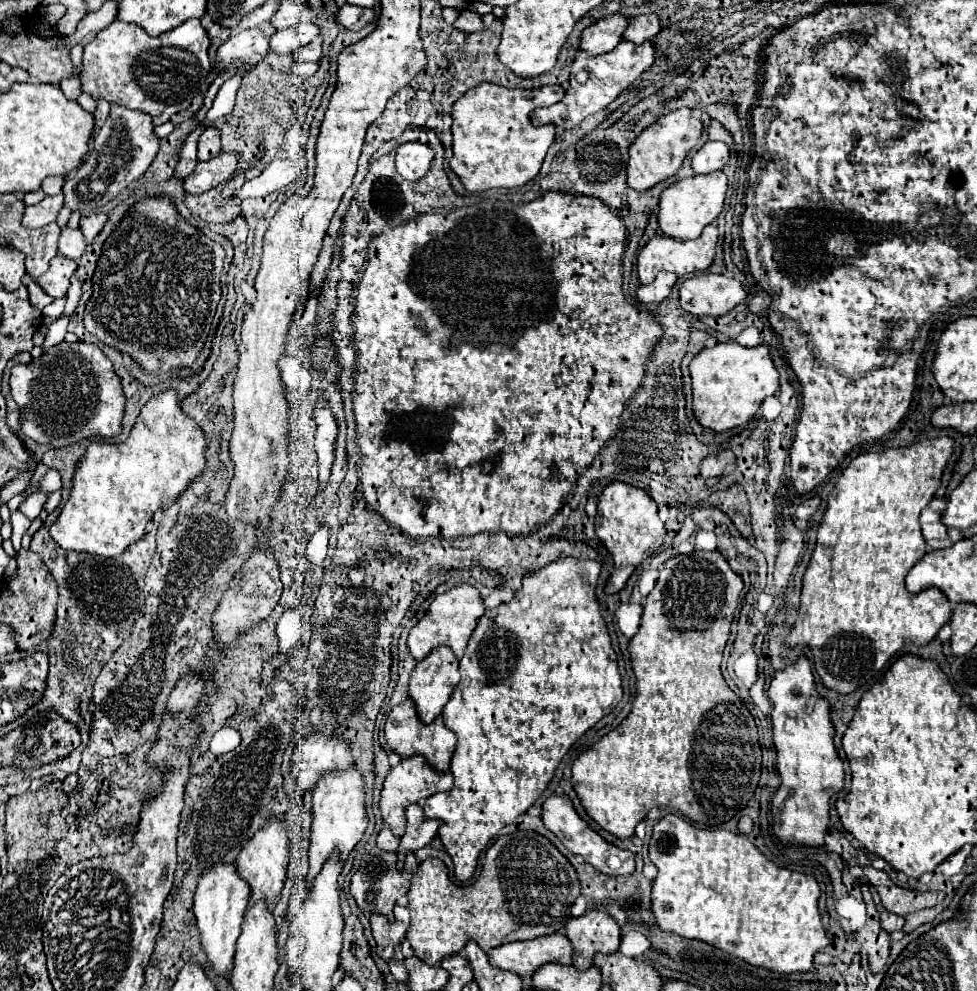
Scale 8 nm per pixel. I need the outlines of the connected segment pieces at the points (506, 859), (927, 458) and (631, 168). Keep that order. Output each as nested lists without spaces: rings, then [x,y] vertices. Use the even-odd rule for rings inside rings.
[[[519,829],[511,835],[501,835],[485,853],[483,871],[471,885],[455,885],[449,877],[447,865],[437,857],[427,857],[411,879],[409,911],[411,927],[407,931],[407,941],[415,949],[415,955],[427,965],[437,965],[447,955],[459,953],[467,941],[477,941],[483,951],[495,945],[535,939],[541,935],[559,933],[571,919],[571,907],[581,893],[579,877],[569,859],[543,835],[537,831]]]
[[[937,437],[937,439],[927,439],[927,441],[921,441],[921,443],[913,443],[909,447],[889,447],[889,449],[883,449],[883,451],[863,453],[863,455],[855,457],[849,463],[849,467],[839,477],[835,489],[831,491],[831,495],[827,499],[827,503],[829,503],[827,505],[827,513],[825,513],[825,517],[823,517],[823,521],[819,525],[817,545],[815,545],[811,563],[809,563],[809,567],[805,571],[805,577],[803,577],[799,619],[795,621],[793,631],[791,631],[789,639],[787,639],[789,645],[805,645],[807,643],[811,647],[813,661],[815,661],[815,669],[821,675],[825,687],[835,689],[839,693],[851,693],[851,691],[855,691],[859,685],[867,683],[873,675],[877,675],[885,667],[885,663],[905,645],[905,641],[911,641],[915,645],[927,645],[939,633],[939,629],[949,621],[949,617],[951,617],[951,603],[947,601],[947,597],[939,589],[935,589],[935,587],[927,587],[927,589],[911,595],[911,591],[907,591],[907,587],[905,587],[905,575],[911,571],[911,567],[919,559],[925,557],[925,539],[923,539],[921,525],[919,525],[919,513],[921,513],[923,507],[929,505],[929,501],[933,499],[935,491],[939,489],[943,469],[947,467],[949,457],[953,455],[953,445],[955,445],[955,441],[951,437]]]
[[[677,109],[669,115],[659,117],[651,129],[647,127],[635,143],[629,147],[629,161],[627,161],[627,185],[635,191],[647,191],[657,183],[673,177],[687,153],[697,145],[703,133],[703,123],[693,117],[691,109]]]

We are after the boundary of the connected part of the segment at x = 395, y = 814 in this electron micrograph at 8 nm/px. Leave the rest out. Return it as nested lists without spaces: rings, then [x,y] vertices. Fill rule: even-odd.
[[[415,755],[411,759],[403,759],[385,777],[383,791],[381,791],[381,801],[379,801],[381,817],[383,817],[385,825],[393,831],[393,835],[399,839],[405,831],[405,807],[409,803],[423,803],[429,795],[439,793],[439,791],[449,791],[451,787],[453,787],[451,771],[447,771],[447,773],[431,771],[431,767],[425,767],[425,763],[423,763],[423,759],[419,759],[419,755]]]

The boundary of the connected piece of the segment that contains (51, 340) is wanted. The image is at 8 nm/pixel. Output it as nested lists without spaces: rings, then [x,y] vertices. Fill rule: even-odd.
[[[63,315],[63,317],[59,317],[57,321],[53,321],[53,323],[49,325],[47,335],[45,335],[45,341],[43,341],[43,351],[47,351],[49,347],[53,347],[53,345],[57,345],[57,343],[63,341],[63,337],[65,337],[65,333],[67,333],[69,321],[71,321],[71,315]]]

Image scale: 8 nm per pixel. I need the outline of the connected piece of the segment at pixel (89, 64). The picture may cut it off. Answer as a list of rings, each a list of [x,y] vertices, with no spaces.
[[[115,19],[83,51],[83,73],[81,73],[83,91],[87,91],[93,99],[103,97],[109,103],[119,103],[129,109],[147,111],[153,117],[155,125],[167,123],[175,113],[187,109],[193,103],[193,99],[199,95],[201,87],[207,83],[209,79],[207,75],[213,69],[213,63],[207,55],[209,45],[211,41],[199,19],[187,19],[183,25],[159,37],[151,37],[143,27],[135,23],[125,23]]]

